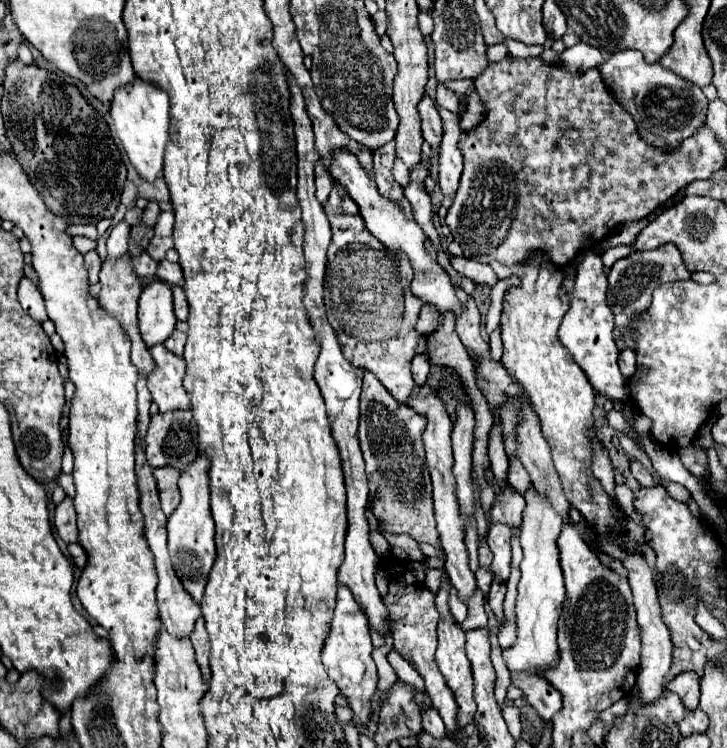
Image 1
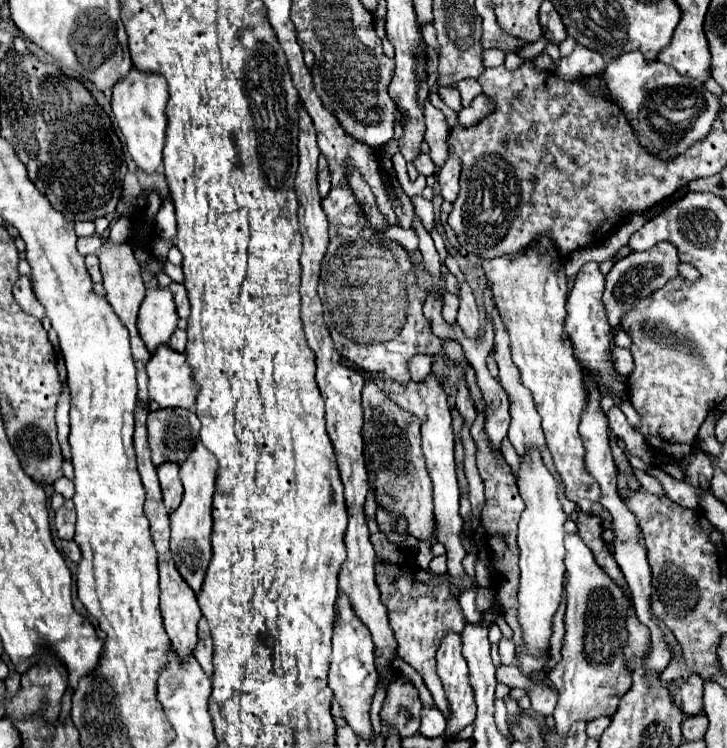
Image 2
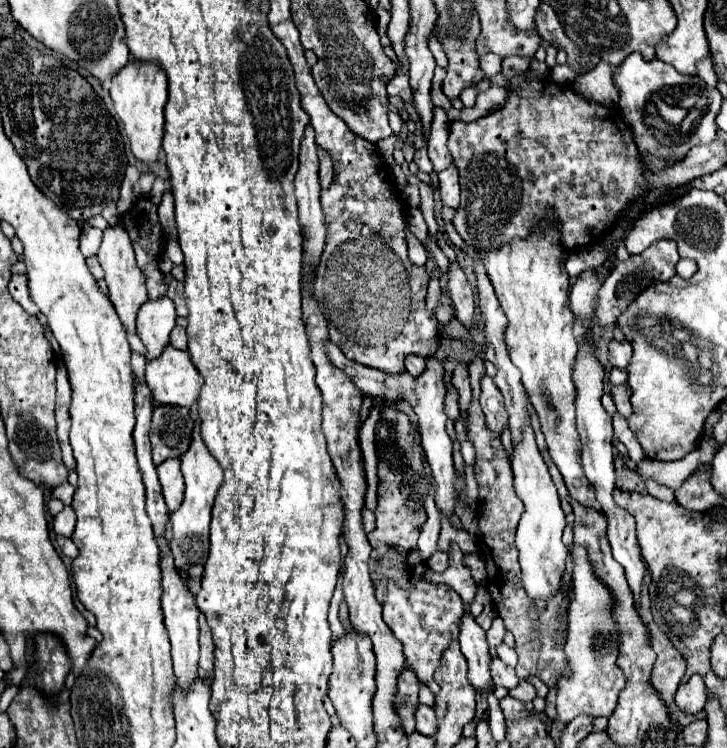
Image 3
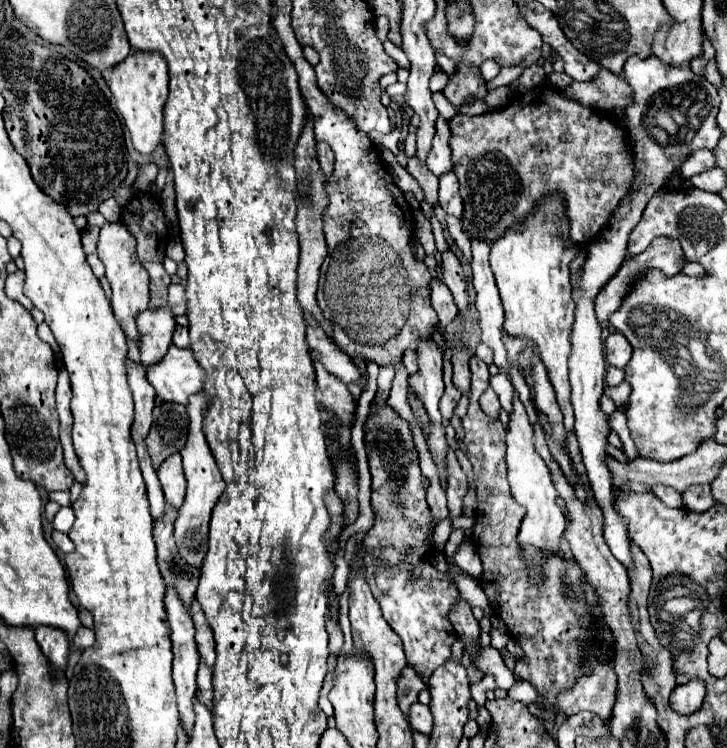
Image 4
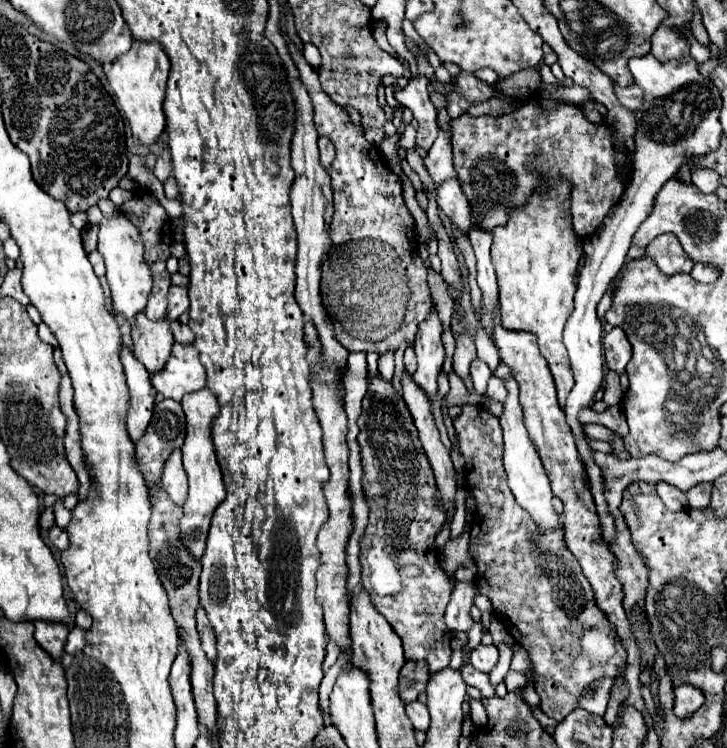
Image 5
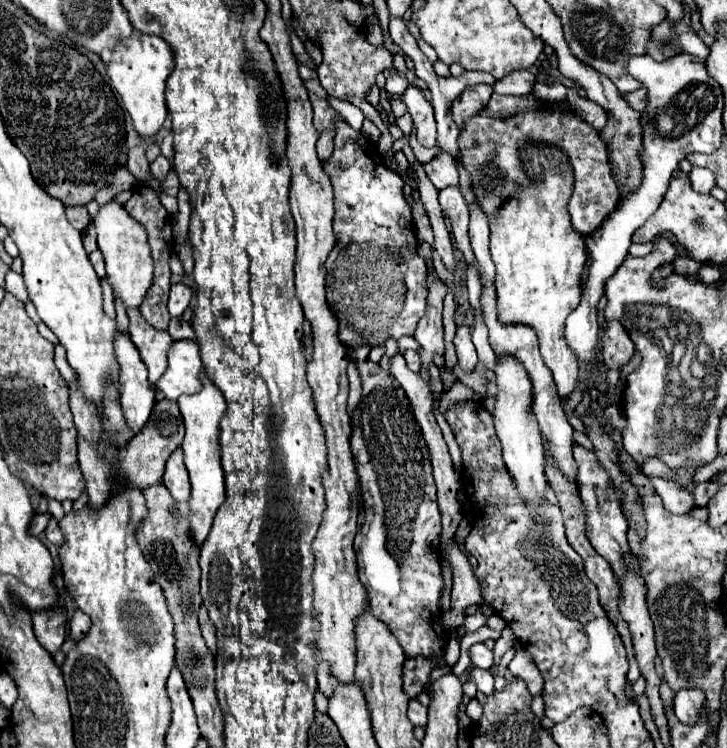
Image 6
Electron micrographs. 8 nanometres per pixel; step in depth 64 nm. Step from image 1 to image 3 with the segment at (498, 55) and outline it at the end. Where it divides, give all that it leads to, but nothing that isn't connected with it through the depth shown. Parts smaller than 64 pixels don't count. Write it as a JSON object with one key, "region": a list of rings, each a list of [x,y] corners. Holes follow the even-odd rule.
{"region":[[[484,54],[480,58],[480,66],[482,66],[482,72],[486,78],[496,76],[500,72],[500,64],[502,64],[502,60],[498,56],[492,56],[492,54]]]}

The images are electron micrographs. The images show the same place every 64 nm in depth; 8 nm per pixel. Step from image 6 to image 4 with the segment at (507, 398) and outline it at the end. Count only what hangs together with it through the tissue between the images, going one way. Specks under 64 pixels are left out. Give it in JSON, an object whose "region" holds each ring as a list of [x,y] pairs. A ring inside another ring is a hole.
{"region":[[[514,392],[512,404],[514,404],[514,410],[510,414],[508,432],[506,432],[508,484],[510,484],[514,500],[526,508],[526,518],[522,520],[518,540],[522,544],[532,544],[532,546],[544,548],[546,552],[556,552],[560,546],[560,538],[564,534],[564,528],[566,528],[566,518],[556,504],[556,490],[554,490],[554,484],[550,478],[550,470],[546,468],[544,460],[534,450],[532,426],[530,426],[528,414],[524,410],[524,404],[518,398],[518,392]]]}

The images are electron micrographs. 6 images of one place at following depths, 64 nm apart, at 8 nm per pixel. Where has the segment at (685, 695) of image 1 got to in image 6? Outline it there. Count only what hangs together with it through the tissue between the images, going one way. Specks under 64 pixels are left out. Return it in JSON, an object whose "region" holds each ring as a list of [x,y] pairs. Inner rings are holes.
{"region":[[[682,688],[674,696],[674,714],[682,724],[696,724],[700,720],[700,712],[704,710],[706,696],[702,690]]]}

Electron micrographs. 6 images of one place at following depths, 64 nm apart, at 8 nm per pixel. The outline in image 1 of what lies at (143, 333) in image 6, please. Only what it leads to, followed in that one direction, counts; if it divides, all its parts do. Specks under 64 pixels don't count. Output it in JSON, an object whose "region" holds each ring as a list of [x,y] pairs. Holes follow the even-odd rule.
{"region":[[[152,282],[144,288],[138,304],[138,326],[148,346],[164,342],[176,330],[172,290],[168,284]]]}

